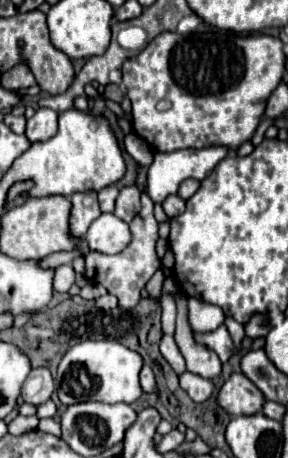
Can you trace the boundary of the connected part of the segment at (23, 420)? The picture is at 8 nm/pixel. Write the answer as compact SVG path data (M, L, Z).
M18 416L8 424L8 432L10 434L24 434L24 432L32 432L38 428L40 418L38 416Z

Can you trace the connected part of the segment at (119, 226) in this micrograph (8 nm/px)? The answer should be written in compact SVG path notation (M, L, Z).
M102 214L86 232L88 248L100 254L118 254L130 244L128 224L114 214Z

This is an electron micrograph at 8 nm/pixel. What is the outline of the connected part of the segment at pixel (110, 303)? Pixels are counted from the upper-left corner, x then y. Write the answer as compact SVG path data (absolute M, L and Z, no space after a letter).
M106 294L106 296L102 296L96 300L96 308L107 313L112 308L118 308L118 298L112 296L112 294Z

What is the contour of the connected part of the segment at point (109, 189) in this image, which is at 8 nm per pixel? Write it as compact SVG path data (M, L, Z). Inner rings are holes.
M112 184L112 186L106 186L98 192L98 202L100 202L100 210L102 212L112 212L114 210L114 202L116 202L116 196L118 196L118 188Z

